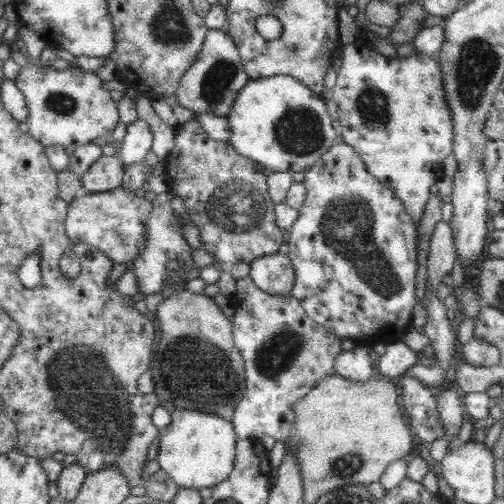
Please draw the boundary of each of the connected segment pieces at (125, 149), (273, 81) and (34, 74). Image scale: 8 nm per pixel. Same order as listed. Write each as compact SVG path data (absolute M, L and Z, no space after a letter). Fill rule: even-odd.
M137 119L125 129L127 134L120 148L124 163L127 166L144 163L147 154L153 149L153 134L149 126L143 120Z
M292 76L249 79L234 100L230 116L226 117L232 132L228 143L267 173L305 172L338 141L330 110L331 106L324 103L322 97L313 94Z
M30 61L20 68L14 81L25 96L29 134L46 147L60 146L69 150L69 145L77 148L93 143L96 138L113 139L114 132L120 127L117 101L111 98L105 81L95 71L85 71L77 65L56 70L52 66L42 67Z

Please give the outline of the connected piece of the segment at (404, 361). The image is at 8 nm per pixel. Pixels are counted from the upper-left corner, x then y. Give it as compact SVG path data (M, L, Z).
M395 341L384 346L385 352L375 361L375 373L395 381L403 375L407 368L419 361L416 358L418 352L411 350L405 343Z

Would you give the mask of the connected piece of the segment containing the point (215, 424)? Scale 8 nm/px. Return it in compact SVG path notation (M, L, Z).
M178 408L171 415L170 424L160 428L156 457L160 468L179 486L196 490L215 486L229 478L234 470L239 439L231 423L212 413Z

